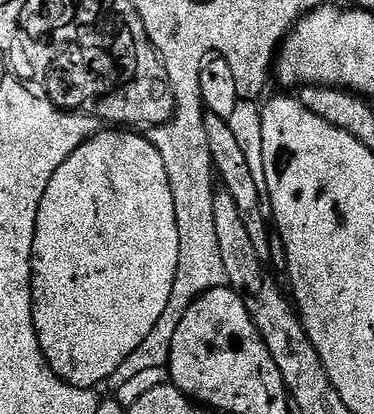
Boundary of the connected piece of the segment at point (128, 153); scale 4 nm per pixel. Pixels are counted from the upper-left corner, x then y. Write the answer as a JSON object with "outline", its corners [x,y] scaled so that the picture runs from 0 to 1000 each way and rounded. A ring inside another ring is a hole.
{"outline":[[[267,314],[254,326],[241,329],[222,350],[206,362],[195,362],[195,372],[184,372],[184,382],[174,382],[174,391],[163,391],[163,401],[152,401],[152,420],[142,420],[142,430],[131,430],[131,459],[120,459],[120,478],[110,478],[110,498],[99,507],[99,556],[88,575],[88,623],[83,626],[83,708],[88,710],[88,768],[94,771],[94,795],[99,797],[99,816],[110,826],[110,845],[120,855],[120,865],[131,874],[131,884],[155,903],[176,928],[195,930],[198,937],[251,937],[262,940],[265,928],[283,930],[297,915],[302,894],[313,894],[313,884],[324,884],[324,874],[334,874],[334,865],[345,865],[345,855],[356,855],[356,845],[366,845],[366,836],[377,836],[377,826],[388,826],[388,816],[398,816],[398,807],[409,797],[409,787],[420,787],[420,775],[430,768],[430,758],[441,758],[441,739],[452,739],[452,710],[463,710],[463,671],[473,671],[473,633],[484,614],[484,575],[473,565],[473,517],[463,498],[463,459],[452,449],[452,420],[441,420],[441,391],[430,391],[430,372],[420,372],[420,362],[404,350],[401,336],[390,326],[374,324],[361,314]]]}

